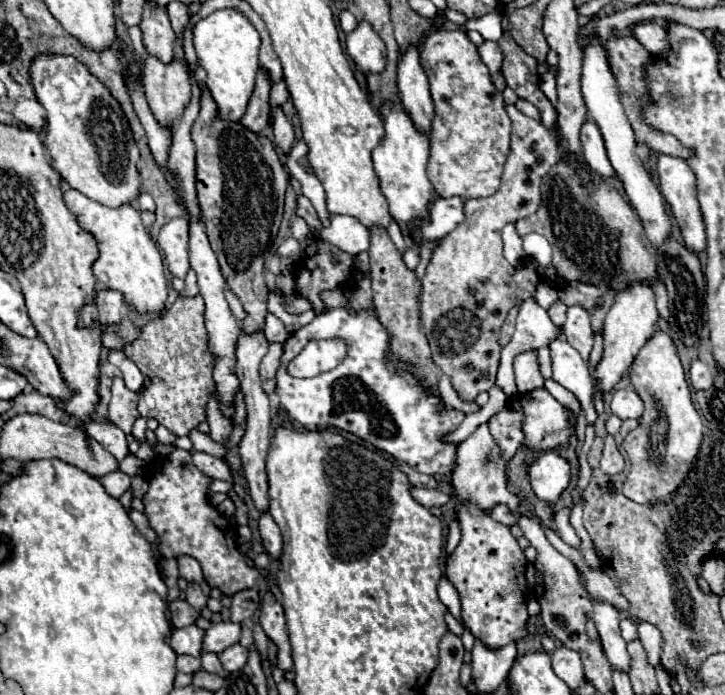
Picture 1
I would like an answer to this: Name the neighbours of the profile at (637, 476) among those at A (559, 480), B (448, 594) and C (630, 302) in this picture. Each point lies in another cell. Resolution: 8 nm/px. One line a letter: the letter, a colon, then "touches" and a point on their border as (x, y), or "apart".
A: apart
B: apart
C: touches (640, 349)

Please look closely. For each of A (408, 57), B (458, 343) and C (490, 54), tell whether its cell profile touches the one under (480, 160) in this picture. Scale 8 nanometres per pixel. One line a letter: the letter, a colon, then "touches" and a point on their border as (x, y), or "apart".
A: touches (429, 87)
B: touches (504, 162)
C: touches (488, 69)

